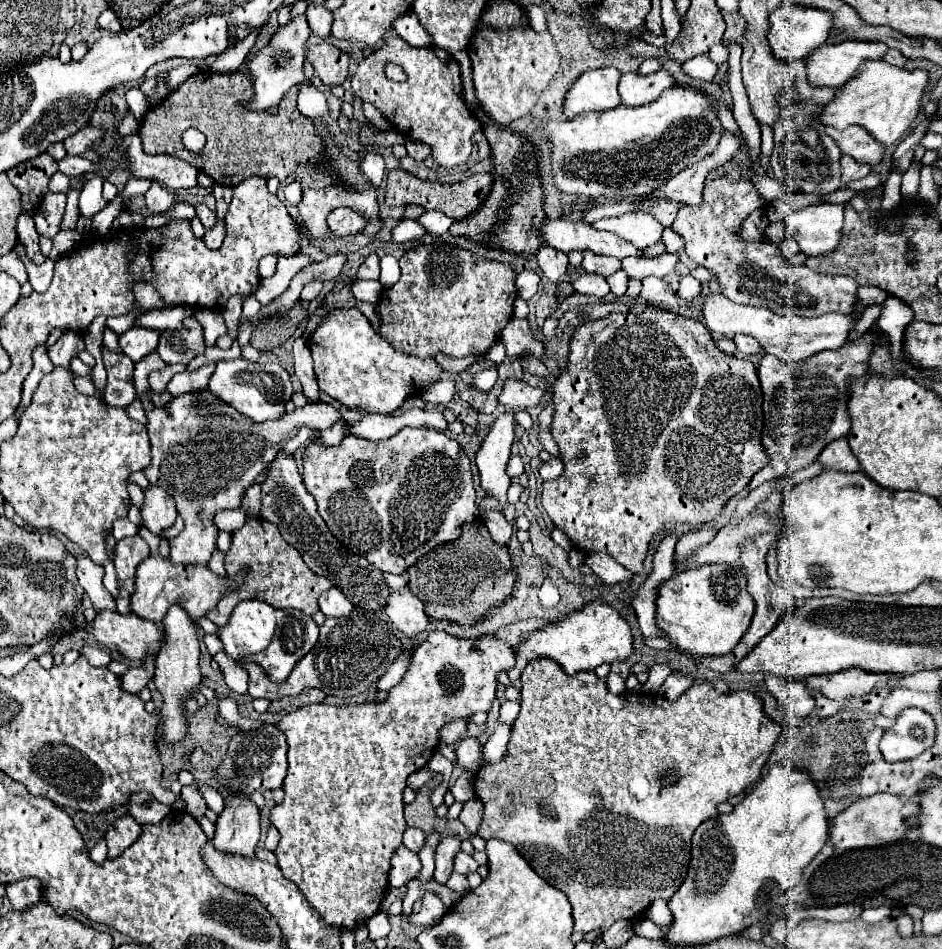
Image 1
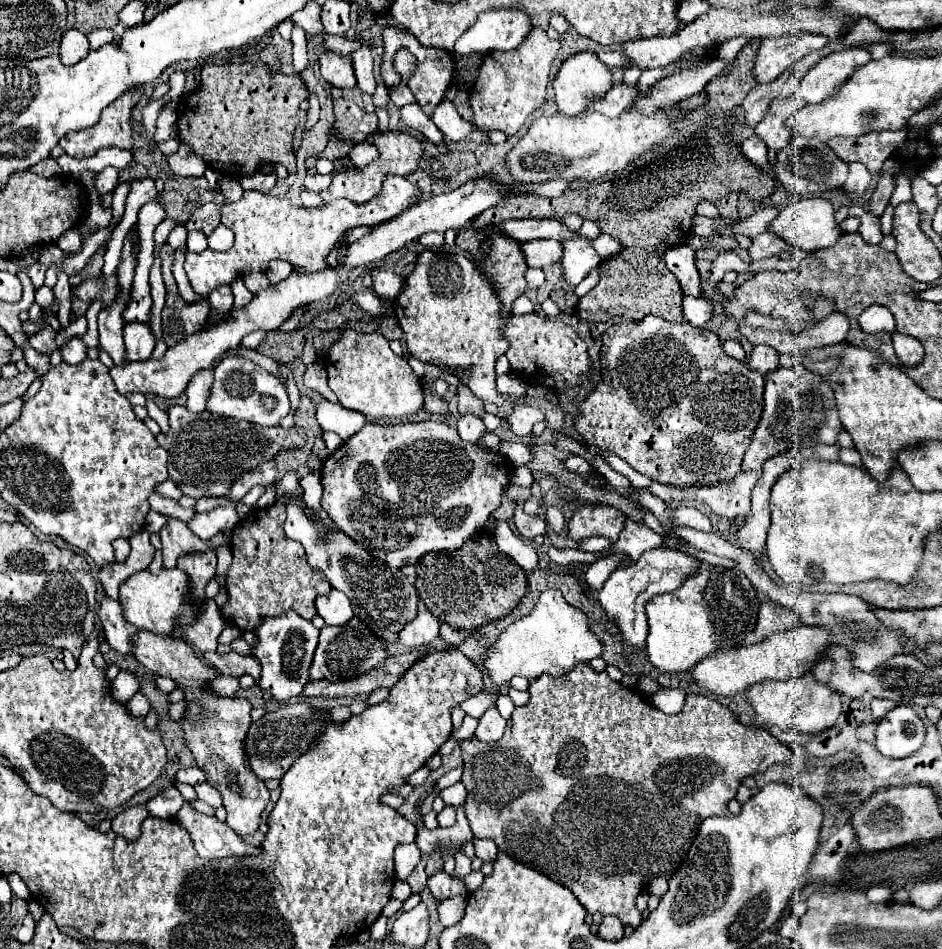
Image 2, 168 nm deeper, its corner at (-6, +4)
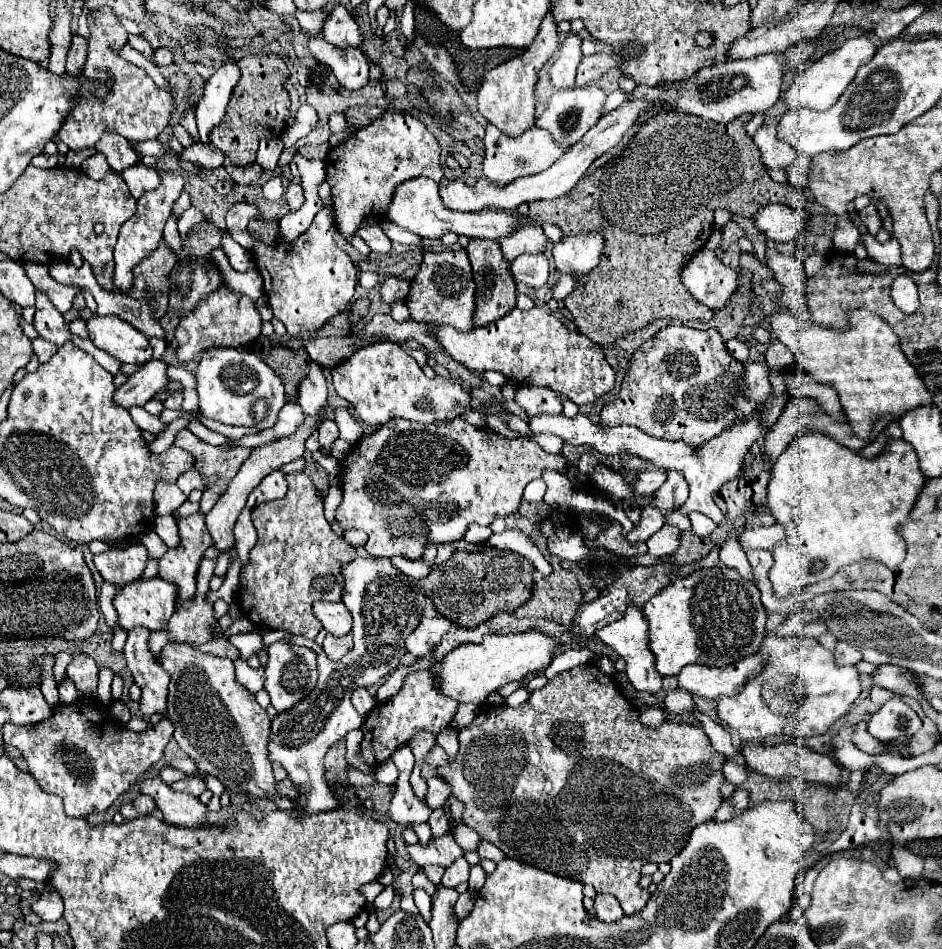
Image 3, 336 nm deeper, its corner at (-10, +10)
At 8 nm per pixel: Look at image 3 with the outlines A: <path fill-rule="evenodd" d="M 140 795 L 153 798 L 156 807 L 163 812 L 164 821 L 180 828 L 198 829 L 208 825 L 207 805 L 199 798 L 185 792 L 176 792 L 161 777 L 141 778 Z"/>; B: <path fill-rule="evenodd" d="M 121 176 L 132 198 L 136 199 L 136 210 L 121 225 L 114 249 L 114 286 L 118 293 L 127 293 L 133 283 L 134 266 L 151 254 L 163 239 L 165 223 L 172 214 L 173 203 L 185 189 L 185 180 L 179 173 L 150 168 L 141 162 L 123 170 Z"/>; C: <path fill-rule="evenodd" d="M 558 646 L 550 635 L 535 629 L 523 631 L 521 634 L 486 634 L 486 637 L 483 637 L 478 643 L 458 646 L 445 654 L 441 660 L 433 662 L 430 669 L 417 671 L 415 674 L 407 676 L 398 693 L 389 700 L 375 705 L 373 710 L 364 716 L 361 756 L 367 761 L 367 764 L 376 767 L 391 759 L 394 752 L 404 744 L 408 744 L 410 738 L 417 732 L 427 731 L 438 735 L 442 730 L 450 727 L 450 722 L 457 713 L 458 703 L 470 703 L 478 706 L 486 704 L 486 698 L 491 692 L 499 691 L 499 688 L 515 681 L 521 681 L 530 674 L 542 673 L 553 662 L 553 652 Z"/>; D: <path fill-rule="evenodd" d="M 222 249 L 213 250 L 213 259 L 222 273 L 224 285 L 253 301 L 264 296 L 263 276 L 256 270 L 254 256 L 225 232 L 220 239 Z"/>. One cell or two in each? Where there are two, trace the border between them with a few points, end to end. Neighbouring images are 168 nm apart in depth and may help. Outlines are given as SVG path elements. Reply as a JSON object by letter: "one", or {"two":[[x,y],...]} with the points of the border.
{"A":"one","B":{"two":[[156,169],[155,171],[159,179],[158,186],[148,189],[136,199]]},"C":{"two":[[430,669],[438,689],[444,695],[458,702]]},"D":{"two":[[222,249],[229,264],[236,271],[243,272],[254,269]]}}

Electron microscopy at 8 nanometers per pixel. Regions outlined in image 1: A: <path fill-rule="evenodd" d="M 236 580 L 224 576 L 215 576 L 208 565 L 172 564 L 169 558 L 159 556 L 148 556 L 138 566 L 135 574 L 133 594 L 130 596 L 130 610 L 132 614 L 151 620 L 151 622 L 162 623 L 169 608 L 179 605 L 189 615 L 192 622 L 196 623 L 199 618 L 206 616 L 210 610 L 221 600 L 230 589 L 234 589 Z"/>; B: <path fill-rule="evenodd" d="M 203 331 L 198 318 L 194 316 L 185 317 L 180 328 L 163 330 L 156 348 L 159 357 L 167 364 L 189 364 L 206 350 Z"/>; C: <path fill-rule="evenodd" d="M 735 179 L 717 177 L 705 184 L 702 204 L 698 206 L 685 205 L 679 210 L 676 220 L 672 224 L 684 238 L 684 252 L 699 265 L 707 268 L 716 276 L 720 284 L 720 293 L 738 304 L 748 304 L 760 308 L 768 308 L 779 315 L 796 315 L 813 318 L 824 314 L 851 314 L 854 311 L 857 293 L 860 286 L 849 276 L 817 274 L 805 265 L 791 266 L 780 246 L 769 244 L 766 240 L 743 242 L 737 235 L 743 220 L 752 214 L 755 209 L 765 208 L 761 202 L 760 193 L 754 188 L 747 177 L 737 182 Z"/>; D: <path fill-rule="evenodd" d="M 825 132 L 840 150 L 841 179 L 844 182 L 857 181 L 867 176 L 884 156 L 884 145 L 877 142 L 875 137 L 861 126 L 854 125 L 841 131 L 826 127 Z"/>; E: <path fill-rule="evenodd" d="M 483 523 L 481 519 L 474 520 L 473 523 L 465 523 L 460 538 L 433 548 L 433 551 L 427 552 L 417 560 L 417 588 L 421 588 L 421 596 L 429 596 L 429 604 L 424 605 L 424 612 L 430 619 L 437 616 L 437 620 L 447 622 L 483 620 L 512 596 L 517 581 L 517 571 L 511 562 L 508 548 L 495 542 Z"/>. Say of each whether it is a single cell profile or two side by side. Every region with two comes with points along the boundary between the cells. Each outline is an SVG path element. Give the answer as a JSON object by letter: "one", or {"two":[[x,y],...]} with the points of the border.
{"A":"one","B":"one","C":"one","D":{"two":[[841,154],[848,154],[858,162],[868,163],[871,167]]},"E":"one"}

